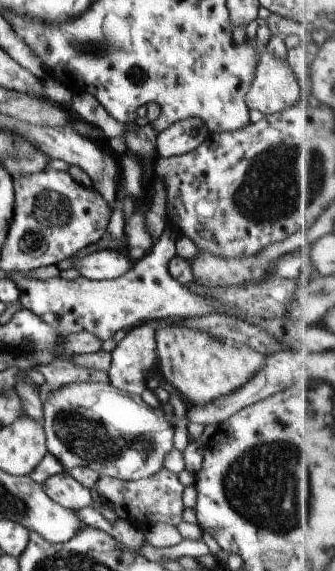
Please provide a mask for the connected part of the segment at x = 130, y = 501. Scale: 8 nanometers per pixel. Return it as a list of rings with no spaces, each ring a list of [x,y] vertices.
[[[166,468],[160,470],[160,472],[155,472],[154,476],[150,476],[150,478],[135,481],[125,481],[108,475],[99,475],[96,484],[90,488],[90,492],[92,495],[92,503],[90,506],[92,506],[94,510],[101,511],[101,509],[98,509],[98,505],[101,504],[101,506],[113,510],[118,518],[130,518],[130,520],[134,520],[134,522],[138,522],[138,524],[158,522],[158,524],[169,524],[170,526],[174,526],[174,528],[180,526],[183,521],[185,509],[183,503],[183,486],[178,475]]]

